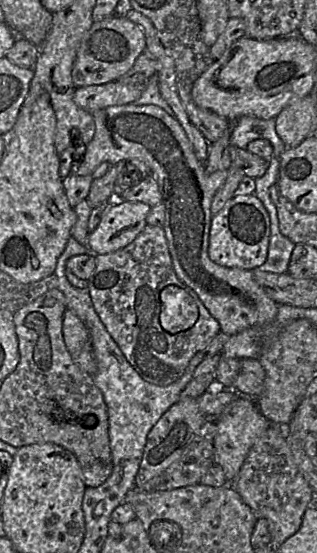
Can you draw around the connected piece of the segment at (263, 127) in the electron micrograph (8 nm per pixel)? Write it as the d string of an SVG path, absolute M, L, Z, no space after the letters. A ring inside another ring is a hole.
M241 117L231 124L229 137L230 144L241 149L246 149L247 145L255 139L264 138L272 144L275 157L288 148L275 131L275 118Z

